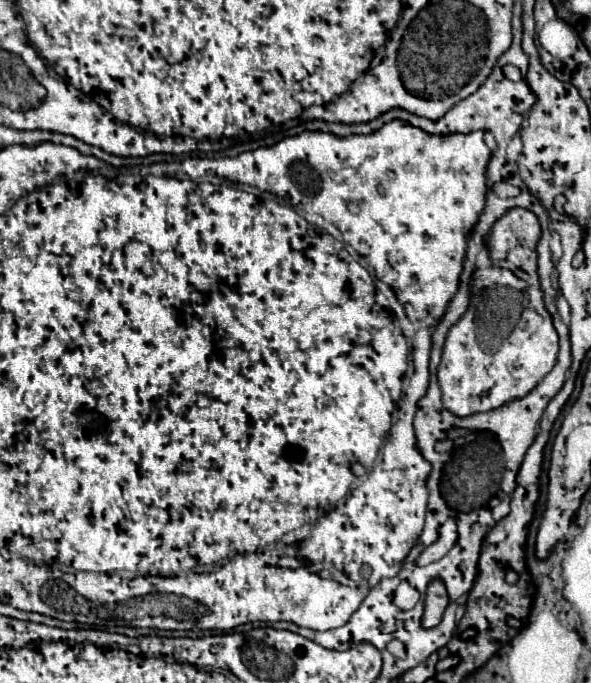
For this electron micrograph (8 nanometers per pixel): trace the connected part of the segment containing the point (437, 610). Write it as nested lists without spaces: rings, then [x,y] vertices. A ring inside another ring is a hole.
[[[434,580],[430,582],[428,590],[426,590],[426,596],[424,596],[424,616],[422,616],[422,626],[424,628],[434,628],[442,622],[442,614],[448,606],[450,598],[448,598],[448,592],[444,588],[444,584],[440,580]]]

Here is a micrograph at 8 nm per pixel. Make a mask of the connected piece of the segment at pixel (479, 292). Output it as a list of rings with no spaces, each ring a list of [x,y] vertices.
[[[492,266],[488,270],[476,270],[470,306],[450,328],[438,366],[444,408],[464,418],[524,398],[538,386],[554,368],[560,350],[552,316],[538,310],[546,310],[538,278],[536,284],[530,284],[508,268]]]

